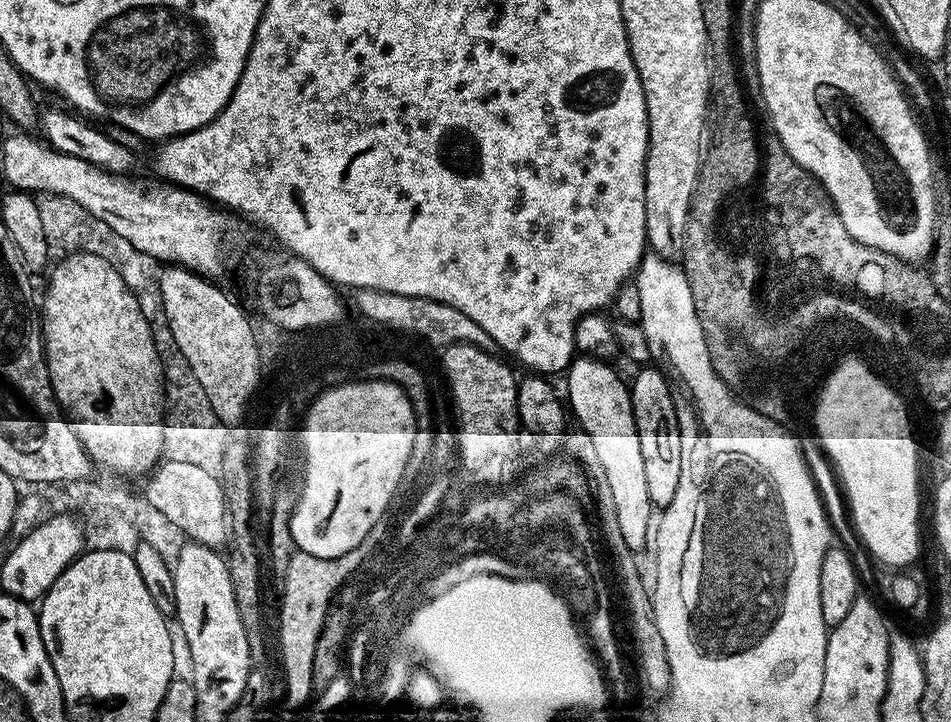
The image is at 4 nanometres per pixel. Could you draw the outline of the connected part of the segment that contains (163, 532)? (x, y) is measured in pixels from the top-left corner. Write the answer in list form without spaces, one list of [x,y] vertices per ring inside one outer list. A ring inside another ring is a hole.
[[[96,479],[72,480],[64,488],[68,504],[71,507],[69,509],[81,521],[85,547],[89,551],[112,549],[133,553],[140,542],[140,538],[128,533],[128,530],[142,530],[150,532],[155,537],[150,536],[158,542],[163,536],[166,536],[165,544],[162,544],[164,554],[167,559],[174,560],[186,543],[184,532],[170,522],[159,510],[155,509],[153,504],[149,502],[147,495],[141,493],[134,495],[120,486],[100,482]]]

